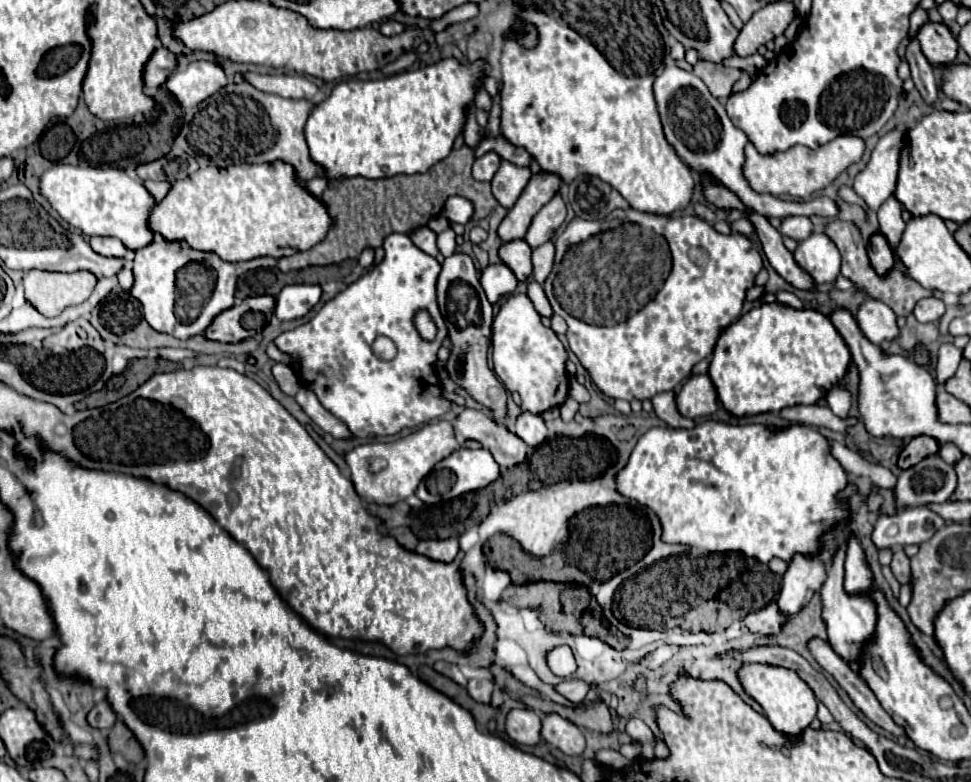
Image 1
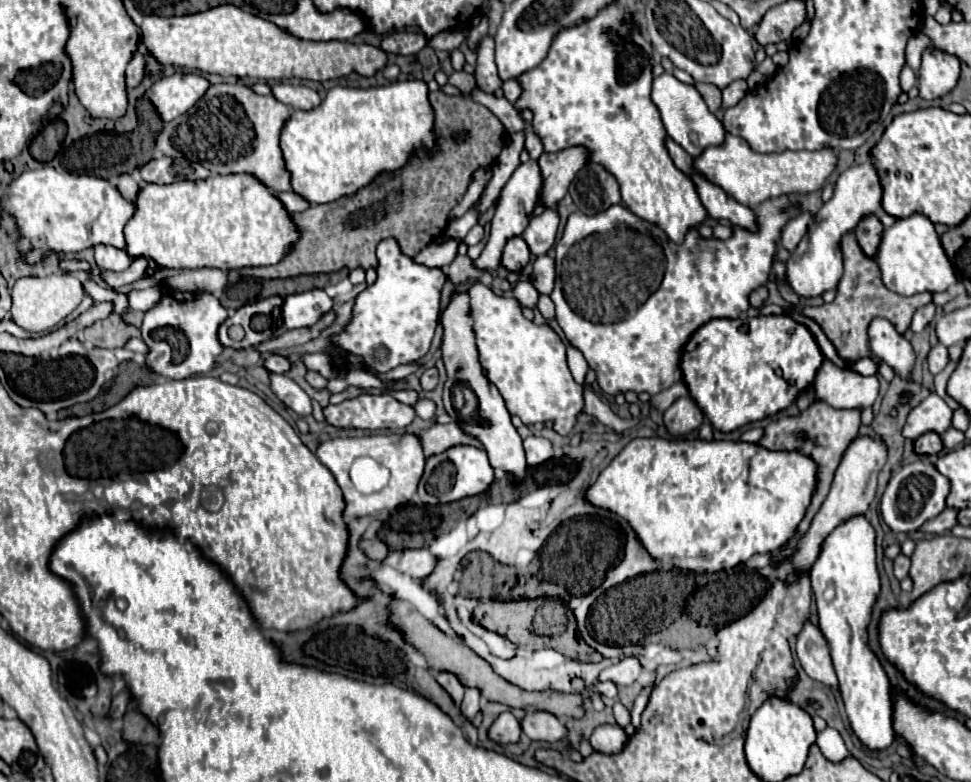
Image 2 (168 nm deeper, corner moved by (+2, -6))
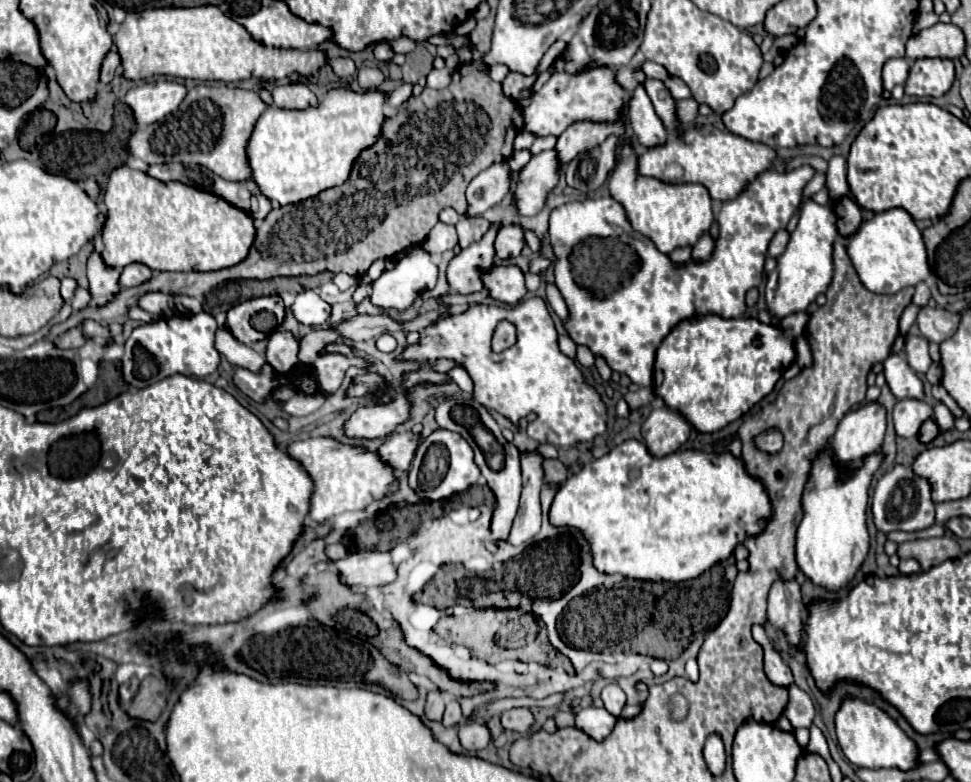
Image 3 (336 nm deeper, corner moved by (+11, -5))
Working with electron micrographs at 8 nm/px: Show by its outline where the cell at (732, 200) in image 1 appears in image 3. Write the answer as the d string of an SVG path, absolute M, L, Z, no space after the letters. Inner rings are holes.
M637 86L637 90L631 94L629 100L629 124L635 134L635 138L645 148L663 146L667 142L667 130L657 118L653 104L649 102L649 96L645 94L643 86Z

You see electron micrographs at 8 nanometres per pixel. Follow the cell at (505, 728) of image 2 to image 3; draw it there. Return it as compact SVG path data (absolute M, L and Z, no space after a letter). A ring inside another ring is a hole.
M471 722L459 728L459 738L465 750L475 752L475 750L483 750L491 742L491 730L487 728L485 722Z

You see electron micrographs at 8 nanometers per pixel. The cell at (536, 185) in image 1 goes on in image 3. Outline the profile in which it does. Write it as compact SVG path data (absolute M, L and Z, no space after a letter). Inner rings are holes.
M621 118L617 126L605 126L605 124L595 124L595 122L575 122L557 138L557 144L555 144L557 160L561 166L565 166L577 154L597 148L607 136L611 134L621 136L623 132L625 132L625 118Z

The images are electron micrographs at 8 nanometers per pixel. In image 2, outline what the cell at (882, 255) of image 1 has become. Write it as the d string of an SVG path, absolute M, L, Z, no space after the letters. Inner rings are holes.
M868 215L864 217L854 233L856 233L856 239L858 239L858 245L862 247L862 251L868 255L868 257L874 257L876 251L878 251L878 243L880 243L880 237L882 237L882 223L876 219L876 215Z

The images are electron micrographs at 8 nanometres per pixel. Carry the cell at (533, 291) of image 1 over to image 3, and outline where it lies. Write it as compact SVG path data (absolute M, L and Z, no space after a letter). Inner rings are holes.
M517 266L491 268L483 274L483 282L491 290L491 298L503 304L519 304L527 294L523 272Z

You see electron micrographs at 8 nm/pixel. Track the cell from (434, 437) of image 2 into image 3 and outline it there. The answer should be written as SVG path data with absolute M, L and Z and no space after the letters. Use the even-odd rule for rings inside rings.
M399 432L399 434L393 434L377 450L377 454L381 454L381 458L385 458L385 462L389 462L397 472L403 472L403 470L409 470L419 442L421 442L419 434Z

